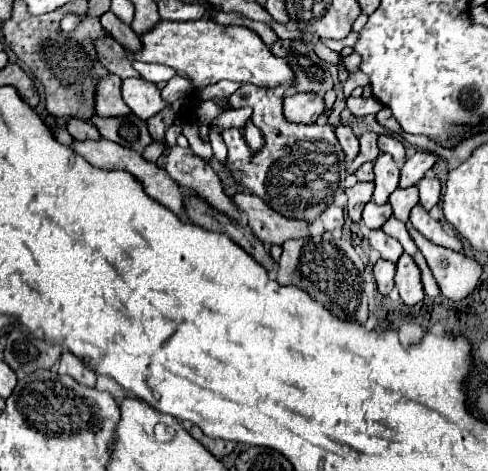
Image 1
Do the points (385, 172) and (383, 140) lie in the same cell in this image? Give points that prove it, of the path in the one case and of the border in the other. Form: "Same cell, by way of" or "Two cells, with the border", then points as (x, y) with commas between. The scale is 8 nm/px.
Two cells, with the border (381, 153), (387, 153), (388, 155), (391, 155), (394, 158), (394, 161), (400, 165)

